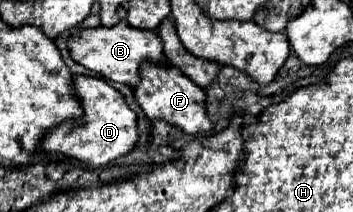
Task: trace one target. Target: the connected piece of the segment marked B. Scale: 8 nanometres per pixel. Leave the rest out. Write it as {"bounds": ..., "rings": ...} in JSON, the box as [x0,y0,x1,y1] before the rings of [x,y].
{"bounds":[67,23,165,87],"rings":[[[117,23],[113,27],[95,27],[95,29],[79,29],[71,35],[67,41],[71,57],[87,67],[89,71],[117,83],[125,83],[129,87],[135,87],[139,83],[139,67],[143,61],[161,65],[165,61],[163,55],[163,43],[155,31],[135,29],[127,23]]]}

